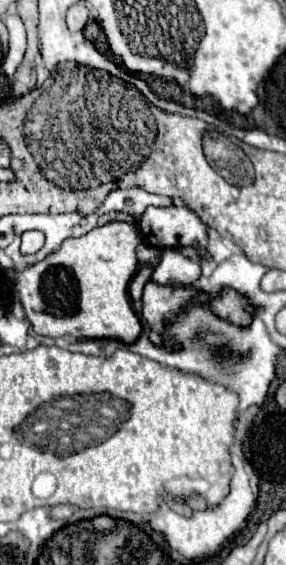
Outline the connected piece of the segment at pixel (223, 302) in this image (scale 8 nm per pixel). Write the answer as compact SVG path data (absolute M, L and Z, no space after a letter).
M224 289L224 293L218 299L214 299L212 311L236 325L250 323L250 311L246 309L246 299L234 293L232 289Z

